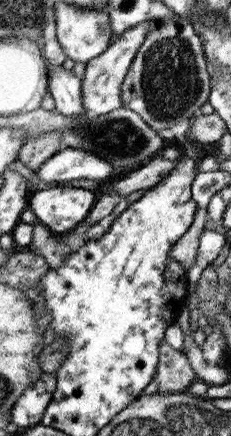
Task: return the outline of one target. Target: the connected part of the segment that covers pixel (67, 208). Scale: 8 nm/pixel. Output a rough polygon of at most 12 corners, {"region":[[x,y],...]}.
{"region":[[95,190],[33,193],[39,223],[64,235],[83,224]]}

